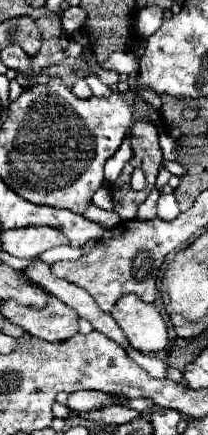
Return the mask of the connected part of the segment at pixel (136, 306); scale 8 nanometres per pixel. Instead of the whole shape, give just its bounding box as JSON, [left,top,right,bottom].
[110,293,168,353]

